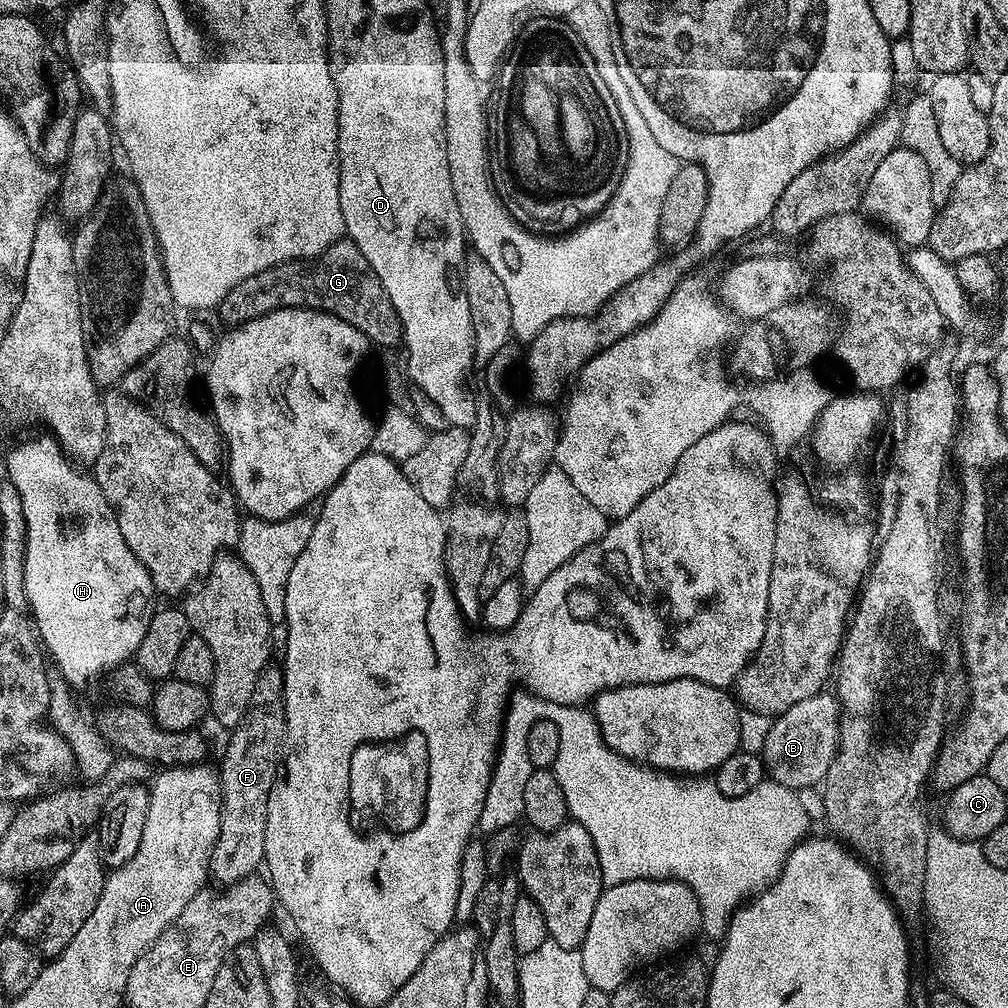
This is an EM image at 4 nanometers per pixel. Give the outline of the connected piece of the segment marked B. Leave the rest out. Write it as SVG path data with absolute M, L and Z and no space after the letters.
M832 694L811 696L802 702L794 702L784 712L779 713L772 720L762 749L762 761L770 779L782 786L797 790L812 788L815 784L817 787L823 781L838 747L838 725L841 715L840 701Z

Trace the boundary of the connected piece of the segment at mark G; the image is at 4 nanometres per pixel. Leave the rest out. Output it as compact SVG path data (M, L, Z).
M347 238L336 240L321 256L303 262L279 264L246 278L246 282L238 282L238 286L234 286L234 290L230 290L230 294L226 294L226 298L218 305L218 313L222 319L229 320L229 325L236 326L253 316L273 312L276 308L317 308L320 312L328 312L331 316L342 318L342 322L350 322L354 330L362 333L373 345L381 344L384 350L399 345L402 340L400 319L382 282L374 270L370 270L370 262L362 258L362 250L358 250L354 241Z

